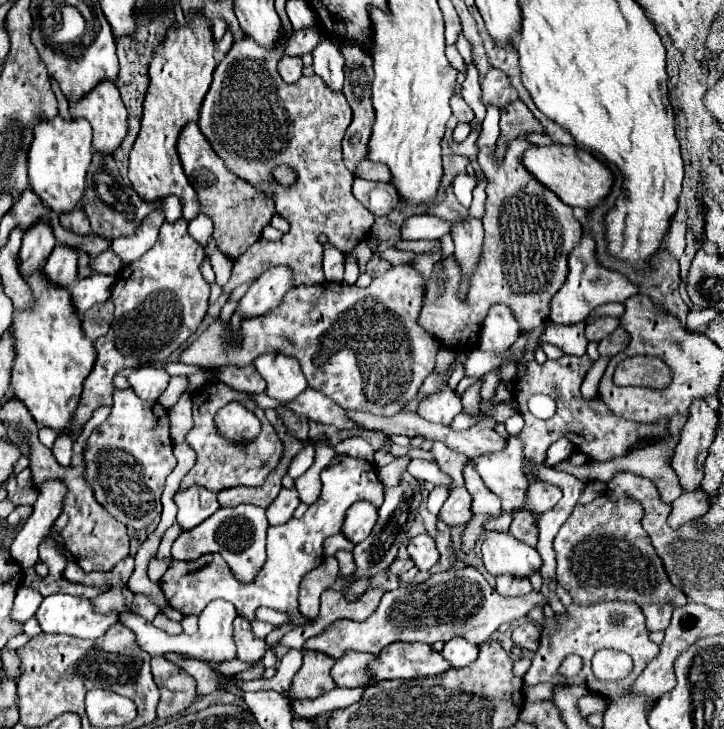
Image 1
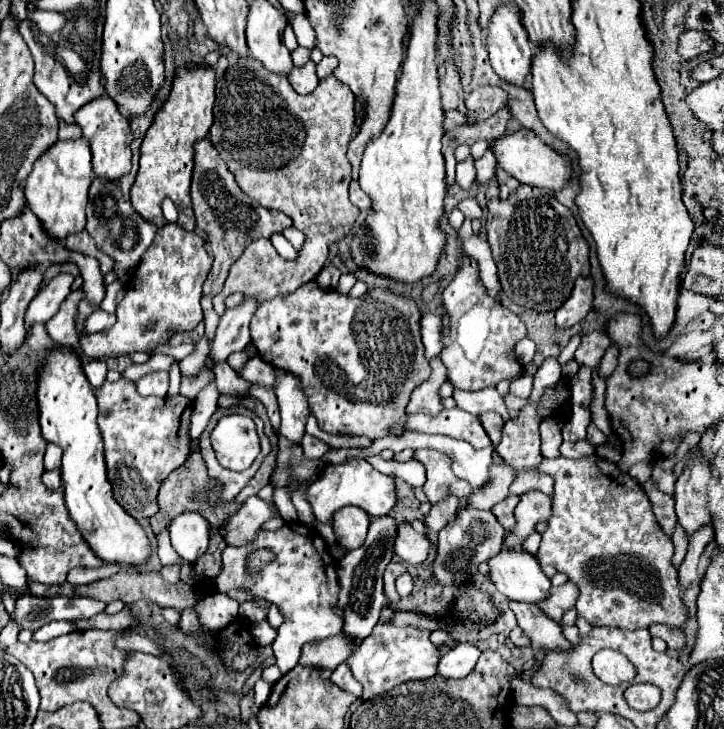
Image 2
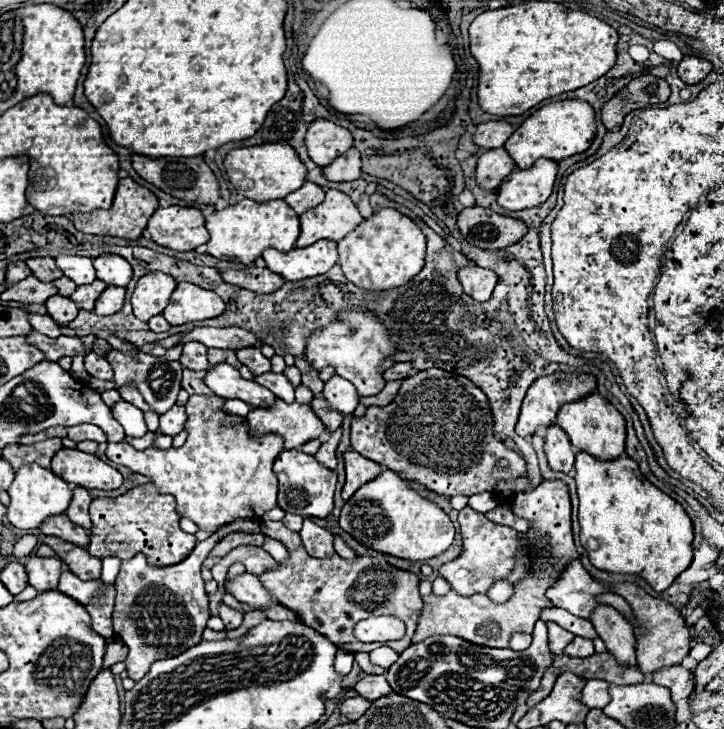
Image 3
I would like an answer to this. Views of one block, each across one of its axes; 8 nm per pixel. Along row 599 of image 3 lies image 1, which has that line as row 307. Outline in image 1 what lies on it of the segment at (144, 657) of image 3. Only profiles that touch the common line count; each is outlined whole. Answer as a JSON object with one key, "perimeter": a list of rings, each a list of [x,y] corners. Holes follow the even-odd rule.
{"perimeter":[[[184,218],[176,222],[164,222],[158,242],[142,258],[122,268],[116,286],[112,290],[112,302],[116,306],[114,322],[108,334],[94,340],[96,362],[88,378],[84,380],[84,392],[80,412],[72,430],[78,432],[84,426],[94,408],[112,404],[112,376],[124,368],[140,368],[154,362],[164,362],[174,350],[178,350],[190,334],[196,332],[208,310],[210,284],[200,274],[200,262],[204,260],[202,246],[190,238],[188,222]]]}

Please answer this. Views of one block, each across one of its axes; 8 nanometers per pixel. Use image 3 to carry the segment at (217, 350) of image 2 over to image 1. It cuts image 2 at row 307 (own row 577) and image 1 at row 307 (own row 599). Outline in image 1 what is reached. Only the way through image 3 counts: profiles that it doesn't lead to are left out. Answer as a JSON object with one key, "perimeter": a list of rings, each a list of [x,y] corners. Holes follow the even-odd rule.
{"perimeter":[[[276,266],[266,270],[238,302],[236,314],[240,314],[240,318],[262,316],[282,300],[284,292],[288,292],[290,286],[292,286],[292,272],[288,272],[288,268]]]}

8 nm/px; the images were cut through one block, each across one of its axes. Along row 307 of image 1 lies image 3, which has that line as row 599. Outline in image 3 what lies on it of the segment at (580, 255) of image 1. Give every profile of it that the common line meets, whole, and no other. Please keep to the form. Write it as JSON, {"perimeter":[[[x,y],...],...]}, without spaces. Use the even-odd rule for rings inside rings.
{"perimeter":[[[572,560],[568,568],[564,570],[564,576],[546,592],[546,596],[552,600],[556,608],[564,608],[570,614],[590,620],[590,614],[594,612],[600,602],[596,596],[612,592],[608,586],[600,586],[580,564],[580,560]]]}

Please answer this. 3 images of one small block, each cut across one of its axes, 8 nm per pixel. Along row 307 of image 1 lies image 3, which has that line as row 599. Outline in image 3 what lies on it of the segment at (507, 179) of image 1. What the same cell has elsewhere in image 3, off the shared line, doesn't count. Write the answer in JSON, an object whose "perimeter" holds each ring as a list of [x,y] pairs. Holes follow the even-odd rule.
{"perimeter":[[[544,480],[532,492],[516,494],[512,512],[530,522],[530,530],[520,534],[520,548],[530,558],[530,570],[524,578],[514,582],[514,594],[506,602],[492,602],[486,594],[474,594],[470,598],[448,592],[444,596],[424,596],[422,616],[418,628],[412,636],[412,644],[418,644],[430,636],[458,636],[472,644],[488,648],[508,648],[514,632],[532,634],[536,620],[544,608],[552,608],[552,602],[546,598],[546,590],[562,576],[564,568],[576,560],[580,554],[574,546],[572,536],[572,518],[570,518],[570,496],[568,486],[562,480]]]}

